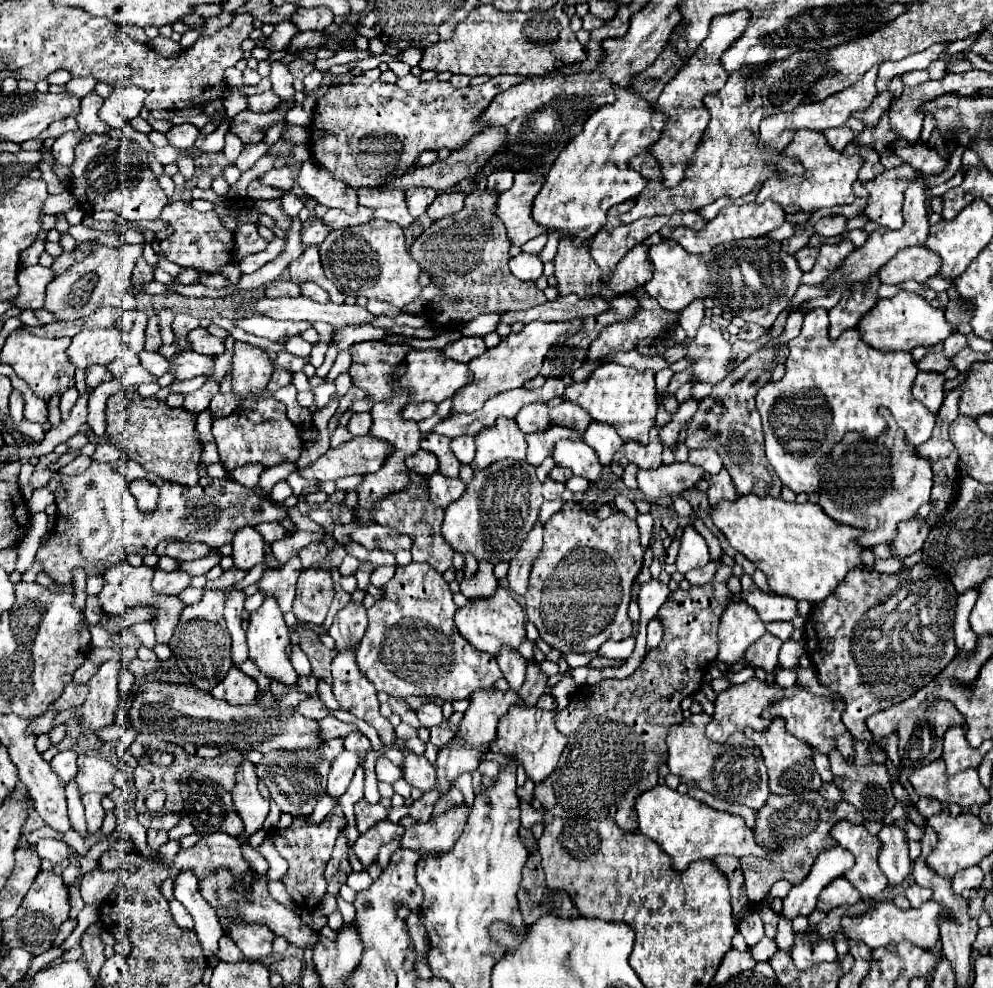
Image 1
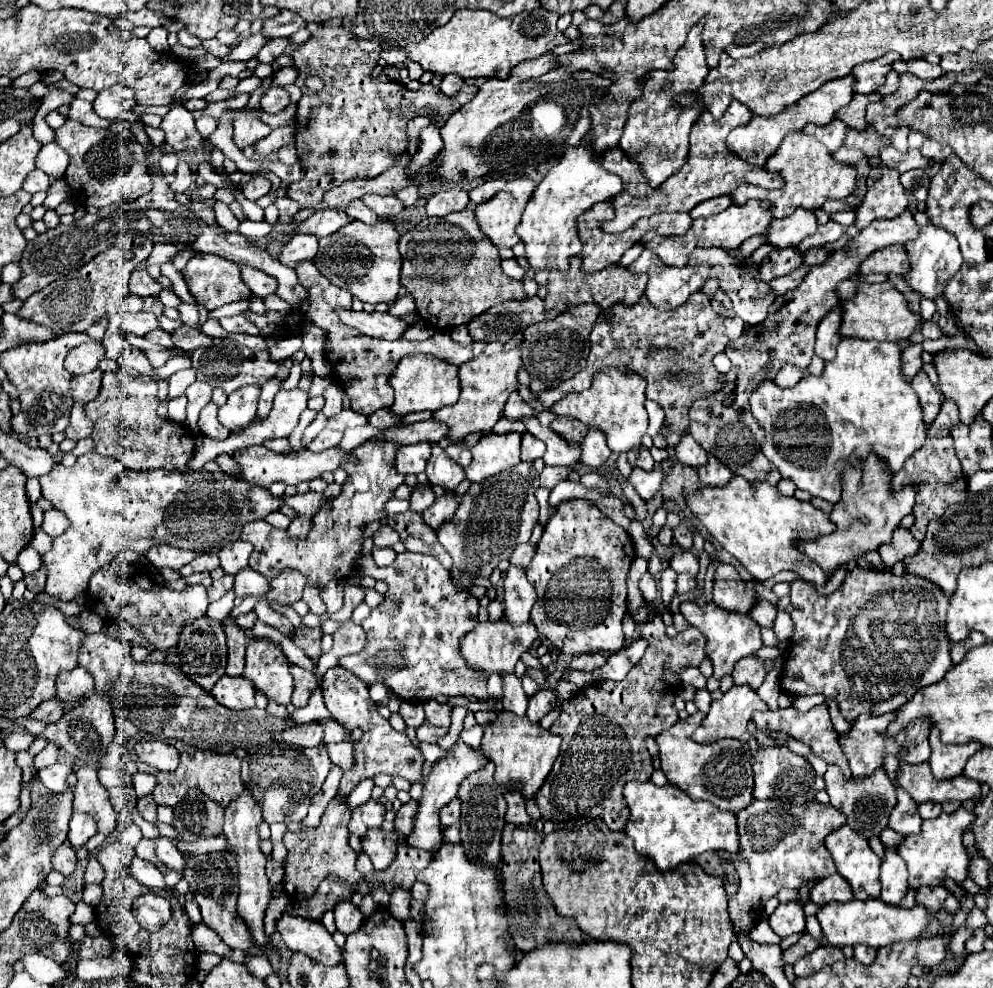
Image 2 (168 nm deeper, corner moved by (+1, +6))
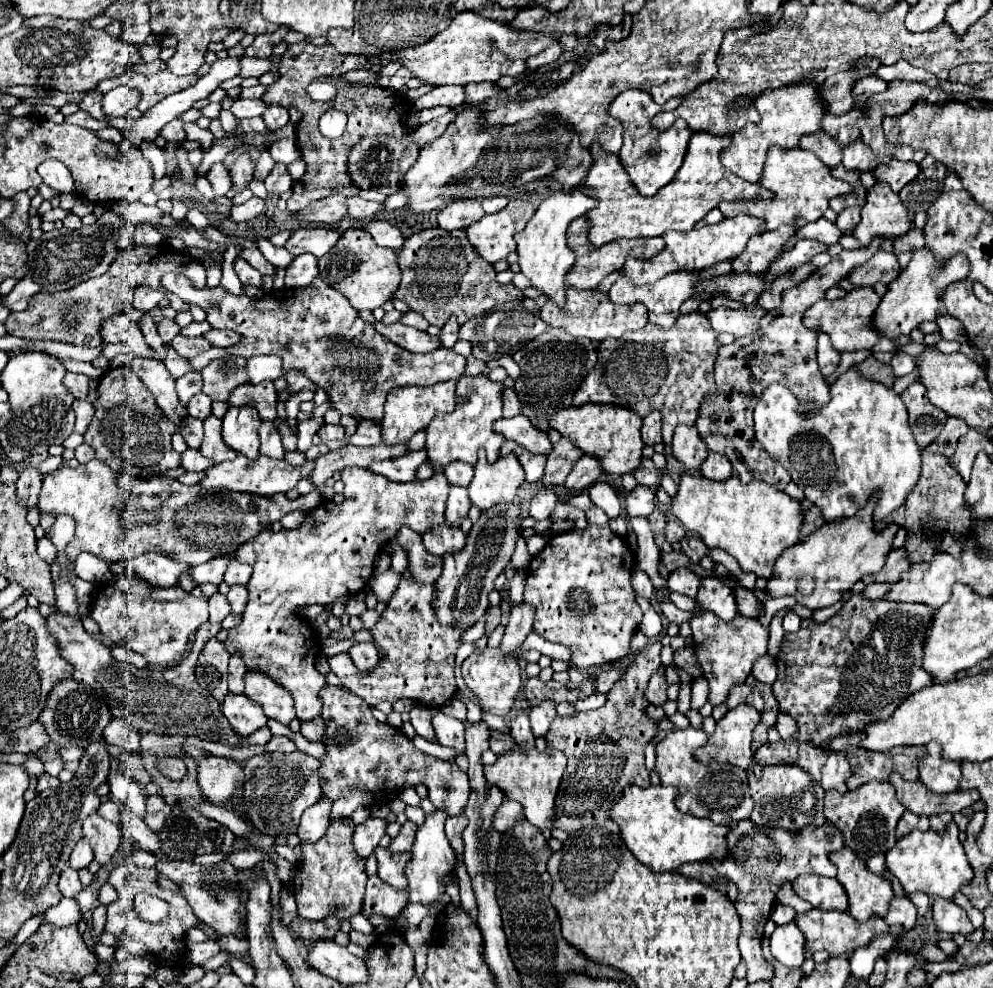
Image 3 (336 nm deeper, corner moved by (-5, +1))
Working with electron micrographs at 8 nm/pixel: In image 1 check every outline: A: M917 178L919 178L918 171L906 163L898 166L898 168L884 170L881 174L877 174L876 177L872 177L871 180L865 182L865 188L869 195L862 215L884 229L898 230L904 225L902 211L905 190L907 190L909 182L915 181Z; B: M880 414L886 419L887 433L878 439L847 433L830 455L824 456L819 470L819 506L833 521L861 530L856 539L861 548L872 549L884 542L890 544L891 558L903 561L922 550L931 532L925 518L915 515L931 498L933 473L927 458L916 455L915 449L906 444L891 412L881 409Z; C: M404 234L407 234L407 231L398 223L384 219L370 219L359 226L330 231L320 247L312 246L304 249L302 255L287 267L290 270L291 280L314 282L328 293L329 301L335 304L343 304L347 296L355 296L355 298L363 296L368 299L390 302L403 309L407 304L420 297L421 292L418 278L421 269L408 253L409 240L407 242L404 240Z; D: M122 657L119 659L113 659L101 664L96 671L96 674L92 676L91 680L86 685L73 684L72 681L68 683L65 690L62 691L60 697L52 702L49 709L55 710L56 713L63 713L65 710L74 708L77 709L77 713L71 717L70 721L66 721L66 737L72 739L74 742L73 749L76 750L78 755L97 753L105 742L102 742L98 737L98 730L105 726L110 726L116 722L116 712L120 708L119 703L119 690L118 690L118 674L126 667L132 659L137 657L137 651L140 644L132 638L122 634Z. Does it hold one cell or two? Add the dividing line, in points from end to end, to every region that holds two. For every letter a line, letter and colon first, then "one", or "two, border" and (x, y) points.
A: one
B: two, border (914, 517), (909, 517), (896, 527), (896, 532), (889, 543)
C: two, border (319, 247), (319, 262), (324, 274), (346, 296)
D: two, border (85, 685), (87, 693), (83, 702), (76, 708)

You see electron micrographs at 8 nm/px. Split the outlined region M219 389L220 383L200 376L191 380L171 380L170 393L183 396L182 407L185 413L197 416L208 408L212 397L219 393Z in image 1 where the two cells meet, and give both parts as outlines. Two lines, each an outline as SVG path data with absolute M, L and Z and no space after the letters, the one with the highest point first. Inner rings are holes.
M205 376L193 378L191 380L171 380L170 393L180 394L186 397L191 392L195 392L198 388L202 387L203 383L207 380Z
M209 379L205 380L202 387L184 397L183 410L185 410L185 413L191 413L193 416L204 412L208 408L208 405L210 405L212 397L219 393L219 389L220 383Z

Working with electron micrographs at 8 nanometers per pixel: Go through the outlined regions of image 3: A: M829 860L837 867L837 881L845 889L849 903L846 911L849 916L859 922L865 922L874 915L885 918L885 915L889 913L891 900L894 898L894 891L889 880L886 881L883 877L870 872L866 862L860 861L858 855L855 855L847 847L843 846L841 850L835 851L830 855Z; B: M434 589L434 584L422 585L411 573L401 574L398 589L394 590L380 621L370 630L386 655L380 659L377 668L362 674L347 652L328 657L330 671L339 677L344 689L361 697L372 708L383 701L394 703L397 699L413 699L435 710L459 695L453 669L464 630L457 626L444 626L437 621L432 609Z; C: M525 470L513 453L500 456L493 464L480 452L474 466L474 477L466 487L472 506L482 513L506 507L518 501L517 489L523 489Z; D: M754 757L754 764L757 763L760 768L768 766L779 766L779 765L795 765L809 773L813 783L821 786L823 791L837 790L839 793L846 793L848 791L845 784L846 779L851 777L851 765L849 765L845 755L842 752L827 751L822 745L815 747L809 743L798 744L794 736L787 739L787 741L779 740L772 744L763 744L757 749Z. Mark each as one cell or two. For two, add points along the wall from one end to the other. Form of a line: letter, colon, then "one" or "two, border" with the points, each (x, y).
A: one
B: one
C: one
D: one

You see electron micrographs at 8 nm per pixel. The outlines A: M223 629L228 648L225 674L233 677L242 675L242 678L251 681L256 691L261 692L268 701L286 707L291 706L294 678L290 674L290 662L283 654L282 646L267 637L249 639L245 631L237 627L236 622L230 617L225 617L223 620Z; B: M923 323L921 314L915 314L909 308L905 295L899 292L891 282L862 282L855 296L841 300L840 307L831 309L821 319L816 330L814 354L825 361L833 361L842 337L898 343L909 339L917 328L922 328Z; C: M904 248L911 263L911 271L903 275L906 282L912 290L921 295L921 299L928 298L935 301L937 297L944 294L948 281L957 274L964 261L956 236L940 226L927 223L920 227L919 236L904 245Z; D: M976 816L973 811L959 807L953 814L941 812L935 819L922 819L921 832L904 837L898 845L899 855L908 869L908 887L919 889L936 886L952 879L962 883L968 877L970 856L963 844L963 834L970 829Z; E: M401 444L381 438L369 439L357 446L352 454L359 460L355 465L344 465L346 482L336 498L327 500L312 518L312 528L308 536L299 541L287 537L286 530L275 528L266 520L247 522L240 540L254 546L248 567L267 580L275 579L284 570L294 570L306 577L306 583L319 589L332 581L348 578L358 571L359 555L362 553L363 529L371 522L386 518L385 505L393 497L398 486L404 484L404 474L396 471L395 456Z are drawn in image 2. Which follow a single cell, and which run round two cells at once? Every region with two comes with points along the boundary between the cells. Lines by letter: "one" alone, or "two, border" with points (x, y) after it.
A: two, border (248, 638), (245, 646), (242, 674)
B: two, border (841, 306), (842, 315), (838, 328), (838, 333), (841, 337)
C: one
D: one
E: one

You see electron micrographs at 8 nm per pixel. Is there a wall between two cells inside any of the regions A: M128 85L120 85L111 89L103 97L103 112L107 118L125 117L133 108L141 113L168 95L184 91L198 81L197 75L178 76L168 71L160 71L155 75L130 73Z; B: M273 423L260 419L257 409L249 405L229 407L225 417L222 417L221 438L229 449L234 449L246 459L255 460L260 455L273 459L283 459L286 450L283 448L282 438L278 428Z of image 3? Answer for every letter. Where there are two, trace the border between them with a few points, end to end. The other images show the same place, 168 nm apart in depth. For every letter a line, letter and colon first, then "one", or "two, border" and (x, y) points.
A: two, border (127, 85), (134, 86), (139, 91), (138, 107)
B: two, border (262, 420), (257, 430), (259, 440), (258, 452), (260, 454)

